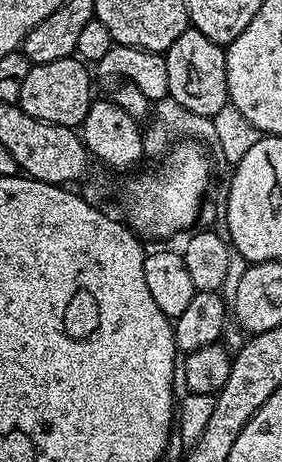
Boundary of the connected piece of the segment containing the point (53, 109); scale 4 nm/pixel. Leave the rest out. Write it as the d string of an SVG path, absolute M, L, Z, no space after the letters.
M63 58L50 60L50 64L38 64L26 72L26 80L22 83L19 105L26 116L34 116L34 120L46 120L50 124L59 126L79 127L86 120L86 112L91 108L94 95L92 95L92 78L88 75L89 67L79 58Z

